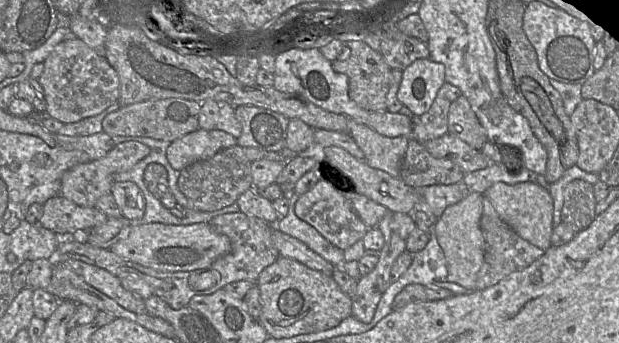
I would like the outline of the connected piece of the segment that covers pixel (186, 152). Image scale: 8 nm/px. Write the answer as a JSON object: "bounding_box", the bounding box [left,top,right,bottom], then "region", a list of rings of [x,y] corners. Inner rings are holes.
{"bounding_box":[166,128,237,171],"region":[[[198,128],[172,141],[166,156],[171,166],[181,171],[193,162],[210,158],[236,144],[237,139],[225,131]]]}

